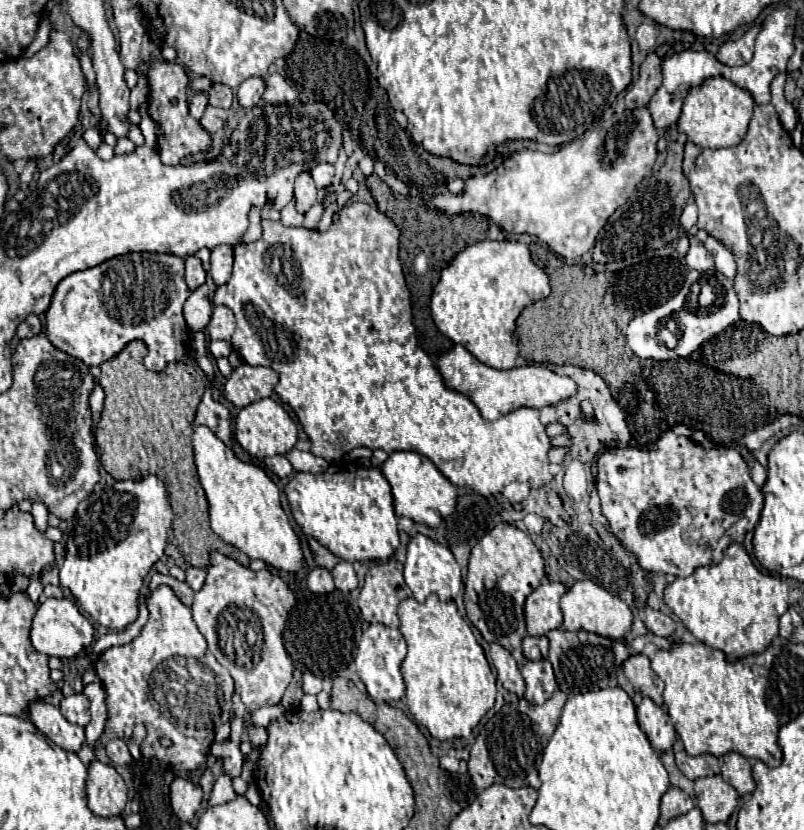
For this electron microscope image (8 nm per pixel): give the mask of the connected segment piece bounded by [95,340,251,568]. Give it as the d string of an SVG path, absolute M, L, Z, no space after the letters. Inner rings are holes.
M133 340L117 356L101 364L99 384L107 396L101 422L95 428L95 440L101 450L103 468L115 480L139 480L155 475L165 482L175 512L173 534L177 548L191 566L207 568L209 552L213 550L249 566L251 560L235 546L223 542L209 526L207 498L199 484L191 446L191 426L199 406L199 380L201 396L205 392L203 378L199 378L195 366L187 362L173 362L161 372L151 372L143 366L143 358L145 344L141 340Z

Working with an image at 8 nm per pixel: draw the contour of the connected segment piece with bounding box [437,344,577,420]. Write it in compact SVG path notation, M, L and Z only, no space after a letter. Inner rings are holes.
M459 344L439 358L437 368L443 380L447 382L447 386L469 396L469 400L479 408L485 420L497 420L503 414L515 408L521 408L521 406L527 406L527 408L555 406L577 394L577 384L569 376L559 376L551 372L547 366L527 364L527 366L513 368L513 370L495 370L479 362L473 354L469 354Z

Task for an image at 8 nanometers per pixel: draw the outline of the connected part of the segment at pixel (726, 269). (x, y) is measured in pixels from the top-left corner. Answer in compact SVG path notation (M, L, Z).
M711 236L707 238L705 248L707 248L707 250L713 254L713 258L715 258L715 270L721 272L721 274L725 274L727 278L733 278L735 272L737 272L733 254L731 254L731 252L721 244L721 242L717 242L717 240L711 238Z

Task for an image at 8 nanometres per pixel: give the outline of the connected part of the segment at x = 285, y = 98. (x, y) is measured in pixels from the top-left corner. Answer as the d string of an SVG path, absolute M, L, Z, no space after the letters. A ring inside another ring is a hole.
M273 74L273 76L267 76L265 82L267 82L267 90L265 90L263 98L269 104L289 104L291 100L297 100L295 90L285 82L283 76Z

